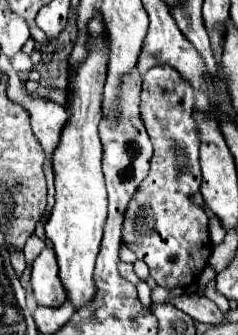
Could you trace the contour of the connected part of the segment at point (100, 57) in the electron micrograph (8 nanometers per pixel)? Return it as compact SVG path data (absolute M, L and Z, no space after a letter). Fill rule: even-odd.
M96 16L88 24L90 28L90 56L76 70L72 84L72 112L60 136L60 142L54 150L54 186L56 186L56 204L52 208L50 220L46 222L46 236L54 244L58 258L60 280L64 284L68 302L76 310L88 306L96 296L94 284L94 262L100 250L102 226L106 220L106 188L102 176L102 144L98 138L98 124L102 120L102 88L106 82L106 46L104 46L104 24Z

